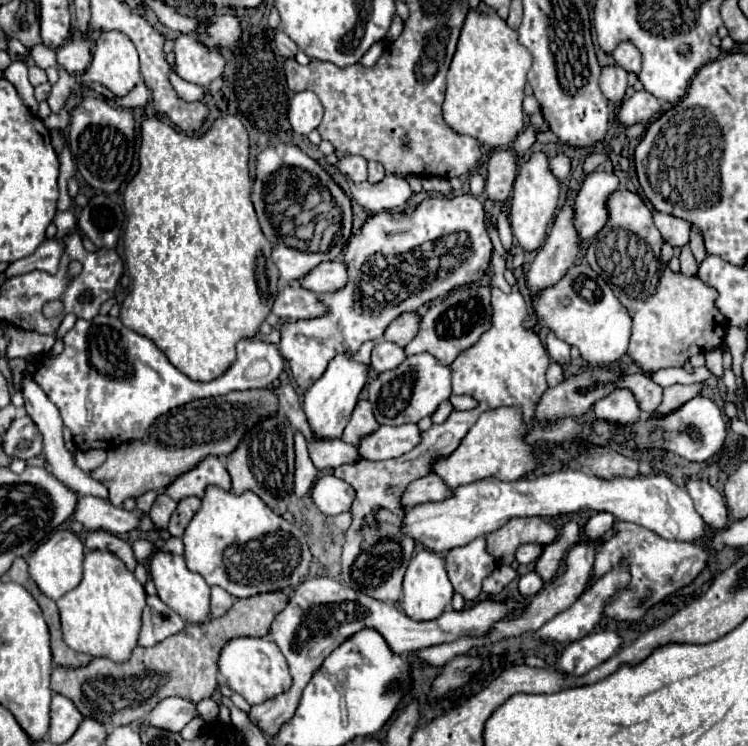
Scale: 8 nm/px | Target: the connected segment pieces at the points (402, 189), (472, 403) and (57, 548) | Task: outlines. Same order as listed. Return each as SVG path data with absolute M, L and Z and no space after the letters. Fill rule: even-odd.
M387 175L379 185L351 183L353 199L369 211L395 211L413 195L409 183L399 175Z
M451 395L451 403L455 405L457 411L469 411L469 409L477 407L477 401L467 395Z
M59 529L53 533L49 541L45 541L31 557L29 557L29 573L37 587L51 599L59 599L67 591L75 589L81 583L83 577L83 543L81 539L69 531L69 529Z

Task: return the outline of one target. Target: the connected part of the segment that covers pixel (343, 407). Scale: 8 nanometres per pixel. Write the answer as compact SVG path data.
M337 353L329 361L329 367L323 373L323 377L307 389L305 403L303 403L309 425L315 431L315 437L327 437L327 439L341 437L341 433L343 433L345 425L349 423L349 417L359 401L359 393L367 383L369 369L371 369L371 365L355 361L353 353Z

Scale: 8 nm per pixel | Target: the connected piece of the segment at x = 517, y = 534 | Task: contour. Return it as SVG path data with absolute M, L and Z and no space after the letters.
M517 517L505 527L487 535L487 549L499 565L511 565L515 561L517 547L525 543L549 545L557 537L555 527L541 517Z

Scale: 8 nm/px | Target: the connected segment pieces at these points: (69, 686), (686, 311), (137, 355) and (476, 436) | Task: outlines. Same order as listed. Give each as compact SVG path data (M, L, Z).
M281 591L261 593L261 595L255 595L249 599L237 599L233 609L227 615L223 615L219 619L211 619L209 623L203 623L203 625L189 625L185 631L169 635L167 639L163 639L161 643L157 643L153 647L137 647L133 651L131 659L125 663L113 663L105 657L97 657L97 659L91 659L89 665L77 667L77 669L57 665L51 673L51 689L55 693L71 699L83 717L97 719L101 725L109 725L109 727L131 725L131 723L141 721L159 701L163 701L167 697L183 697L193 703L199 703L201 699L211 697L217 687L217 665L215 663L217 663L219 651L225 647L225 643L235 637L265 637L269 633L271 621L283 611L285 605L287 605L287 597Z
M625 189L615 191L609 201L609 221L607 225L595 235L593 243L587 249L587 261L609 283L611 291L617 295L621 305L629 311L633 319L633 333L631 333L631 343L627 355L645 371L645 373L655 373L659 369L667 367L683 367L693 355L697 353L707 353L717 347L721 347L725 331L729 327L727 319L721 315L721 311L715 305L717 291L703 283L697 275L687 277L683 273L673 273L669 265L661 263L661 233L657 231L653 223L653 213L647 207L647 203Z
M97 315L91 321L79 319L63 341L63 353L55 359L47 359L45 365L37 369L35 379L59 409L65 427L69 427L81 451L107 451L125 441L143 439L145 431L159 415L193 399L269 387L283 375L287 365L277 345L259 339L243 339L237 343L237 361L223 377L197 383L173 367L153 341L127 329L119 317L111 315Z
M499 407L495 411L485 411L477 423L469 429L457 451L445 459L439 459L433 465L433 471L451 487L469 485L485 477L497 477L501 481L521 479L527 473L535 471L539 465L535 447L525 443L523 437L533 431L533 425L523 421L521 407Z

